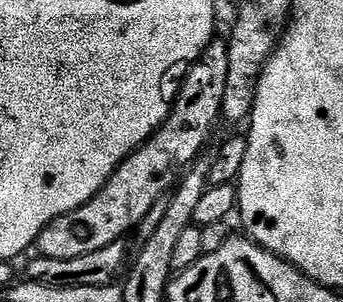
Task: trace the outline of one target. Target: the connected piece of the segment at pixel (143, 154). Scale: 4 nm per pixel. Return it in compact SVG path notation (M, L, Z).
M214 38L203 50L203 54L194 64L188 65L185 81L177 92L177 100L172 101L169 116L160 126L157 132L146 144L140 144L122 164L111 174L108 182L101 187L83 206L79 206L74 212L63 214L50 222L39 234L35 245L37 256L47 258L79 258L82 254L91 254L94 250L103 250L103 246L111 246L117 240L125 240L135 228L147 217L152 204L164 191L172 189L185 169L202 155L205 139L213 128L216 120L222 119L221 103L223 102L223 90L227 90L227 54L229 45L224 39Z

